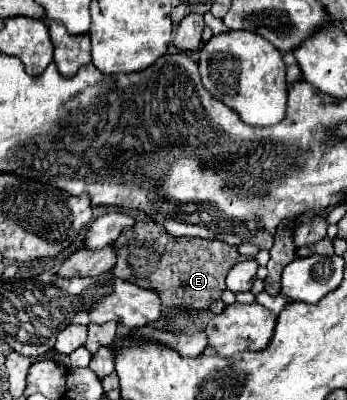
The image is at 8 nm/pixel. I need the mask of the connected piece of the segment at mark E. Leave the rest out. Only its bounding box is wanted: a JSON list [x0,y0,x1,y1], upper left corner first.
[113,220,247,310]

